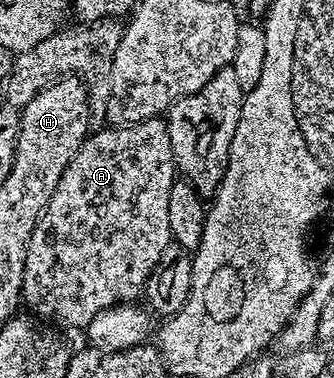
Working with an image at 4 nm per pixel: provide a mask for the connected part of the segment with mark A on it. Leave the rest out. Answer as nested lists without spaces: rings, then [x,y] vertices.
[[[161,116],[149,117],[148,120],[135,125],[105,128],[99,133],[97,131],[91,132],[76,151],[74,158],[68,163],[52,199],[46,204],[46,210],[39,217],[30,233],[30,242],[26,248],[26,262],[22,268],[21,300],[23,302],[34,301],[34,305],[38,305],[38,309],[42,309],[42,319],[47,322],[59,321],[60,324],[71,325],[78,331],[85,330],[86,326],[92,323],[92,319],[105,312],[106,309],[126,307],[134,303],[137,297],[141,298],[145,294],[146,284],[152,271],[165,258],[166,250],[172,245],[170,220],[168,219],[168,199],[176,180],[176,166],[165,120]]]

